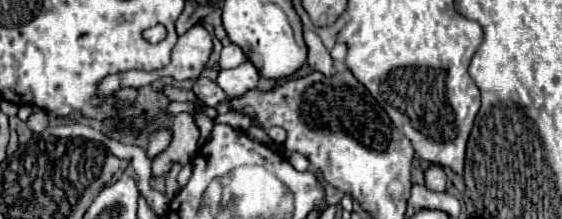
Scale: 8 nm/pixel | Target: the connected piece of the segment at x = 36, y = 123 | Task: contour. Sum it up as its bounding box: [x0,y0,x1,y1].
[26,111,48,134]

